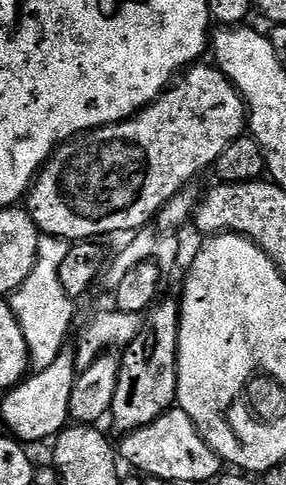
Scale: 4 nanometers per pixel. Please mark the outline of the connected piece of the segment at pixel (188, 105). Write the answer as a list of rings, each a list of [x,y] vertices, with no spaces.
[[[203,63],[188,67],[178,83],[168,87],[159,99],[139,109],[128,120],[80,132],[56,148],[47,163],[39,169],[39,175],[25,197],[27,213],[33,222],[37,222],[42,235],[78,242],[103,238],[99,236],[106,232],[134,234],[148,227],[158,217],[165,202],[188,187],[194,176],[201,175],[206,168],[208,171],[225,146],[244,135],[249,117],[242,94],[221,69]]]

